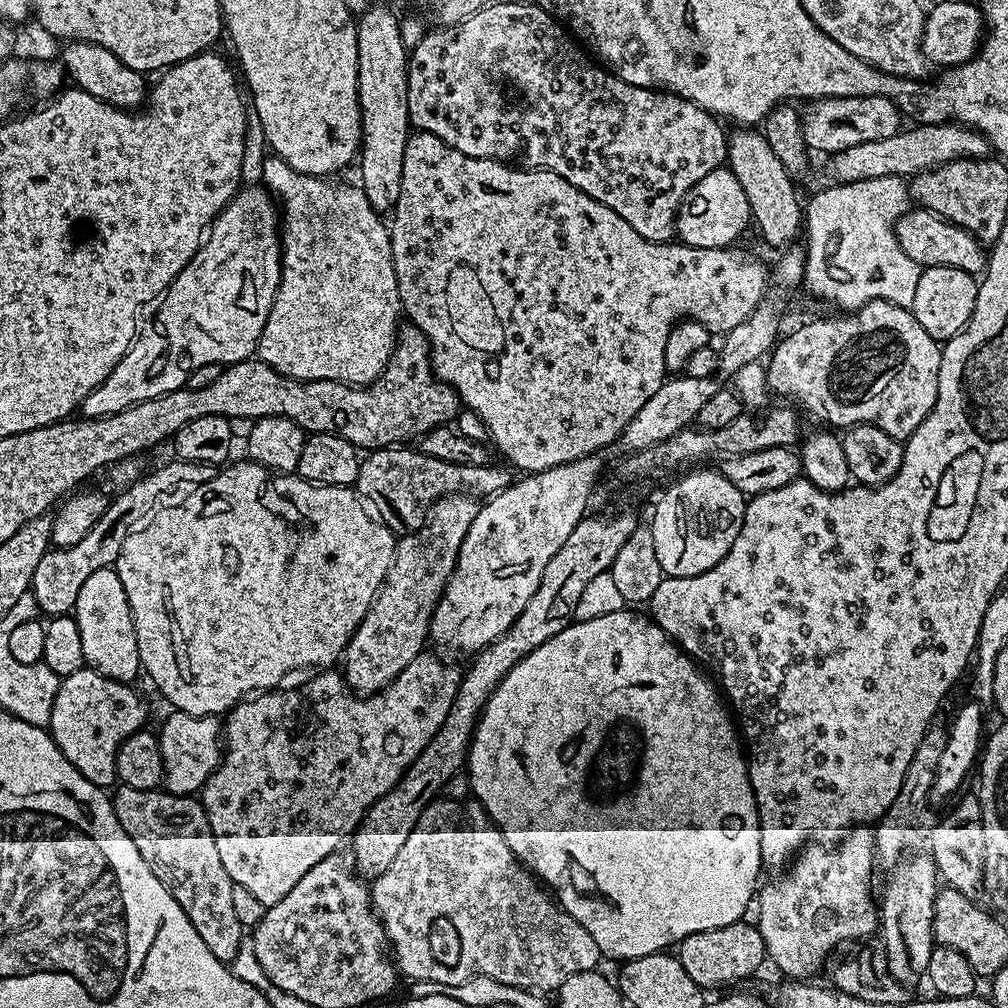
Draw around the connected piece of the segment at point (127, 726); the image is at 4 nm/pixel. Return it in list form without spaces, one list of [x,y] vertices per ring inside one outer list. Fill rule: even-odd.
[[[85,666],[74,670],[74,674],[61,679],[46,728],[53,742],[58,746],[58,750],[62,750],[62,754],[67,760],[90,782],[94,782],[98,787],[108,790],[117,783],[116,755],[120,749],[120,744],[130,734],[141,731],[145,727],[144,719],[147,716],[148,708],[140,701],[139,694],[132,689],[132,686],[122,680],[106,678],[95,672],[93,668]]]

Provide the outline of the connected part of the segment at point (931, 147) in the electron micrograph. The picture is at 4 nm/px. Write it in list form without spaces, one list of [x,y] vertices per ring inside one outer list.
[[[916,124],[912,129],[895,132],[890,138],[878,138],[850,146],[837,152],[828,164],[829,181],[832,184],[849,184],[870,178],[898,176],[911,178],[931,168],[941,168],[955,160],[978,160],[990,152],[988,140],[981,132],[964,124]]]

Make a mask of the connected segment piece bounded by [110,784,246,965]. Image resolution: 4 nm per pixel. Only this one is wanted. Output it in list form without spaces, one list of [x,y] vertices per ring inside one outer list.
[[[120,784],[110,799],[118,822],[122,822],[122,830],[126,830],[134,846],[138,846],[138,854],[146,858],[146,866],[154,870],[154,878],[174,894],[174,902],[182,906],[186,918],[190,918],[190,926],[198,930],[210,954],[223,964],[231,965],[245,943],[246,930],[234,915],[233,882],[230,874],[226,874],[226,866],[222,866],[218,846],[214,846],[203,803],[195,795],[176,796],[167,790],[134,790],[134,786],[125,784]]]

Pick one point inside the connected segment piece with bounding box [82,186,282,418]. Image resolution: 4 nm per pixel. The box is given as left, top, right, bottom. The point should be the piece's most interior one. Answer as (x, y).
(213, 313)

